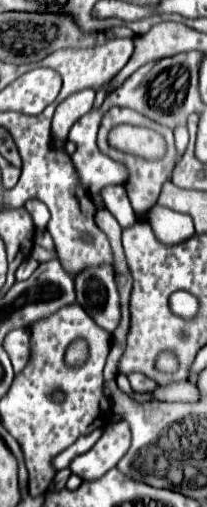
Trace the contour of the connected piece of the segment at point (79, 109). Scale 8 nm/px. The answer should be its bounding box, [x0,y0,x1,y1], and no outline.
[53,89,93,141]

